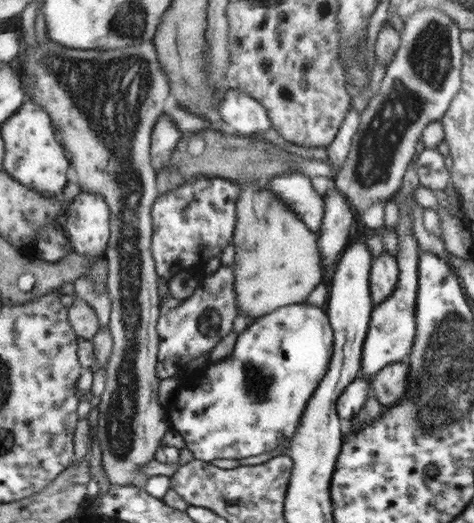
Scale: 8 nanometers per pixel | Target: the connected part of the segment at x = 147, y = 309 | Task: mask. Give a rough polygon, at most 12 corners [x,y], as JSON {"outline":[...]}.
{"outline":[[152,41],[26,44],[28,100],[111,210],[114,347],[97,439],[146,489],[159,401]]}

